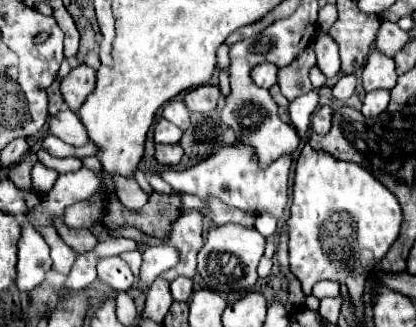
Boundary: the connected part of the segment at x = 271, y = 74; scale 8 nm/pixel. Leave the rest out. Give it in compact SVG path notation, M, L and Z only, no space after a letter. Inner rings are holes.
M261 63L251 71L251 79L255 81L255 85L269 89L277 83L277 67L273 63Z

